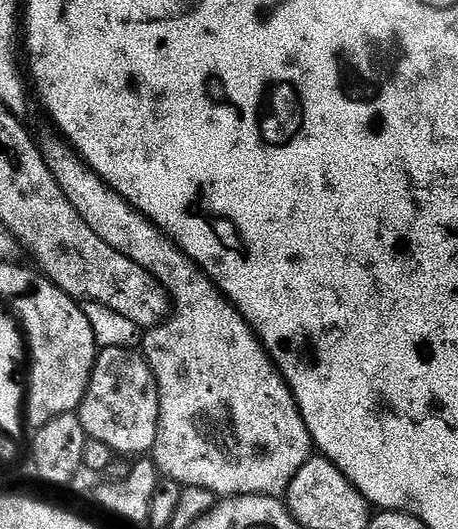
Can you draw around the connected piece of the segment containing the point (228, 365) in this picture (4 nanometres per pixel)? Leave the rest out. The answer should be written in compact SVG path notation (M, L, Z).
M57 138L51 143L41 144L42 154L46 157L48 169L52 169L52 175L72 205L98 237L112 245L116 253L124 253L124 257L136 261L136 265L152 273L172 296L172 307L176 313L149 332L150 340L144 346L150 367L158 376L158 392L162 401L162 425L158 432L158 444L152 452L159 472L178 484L203 487L218 497L281 496L299 469L312 458L310 424L286 375L279 371L271 352L267 351L250 320L223 294L219 284L213 278L210 280L202 272L205 270L155 220L147 217L145 211L139 211L127 196L114 190L93 167L89 167L65 138Z

